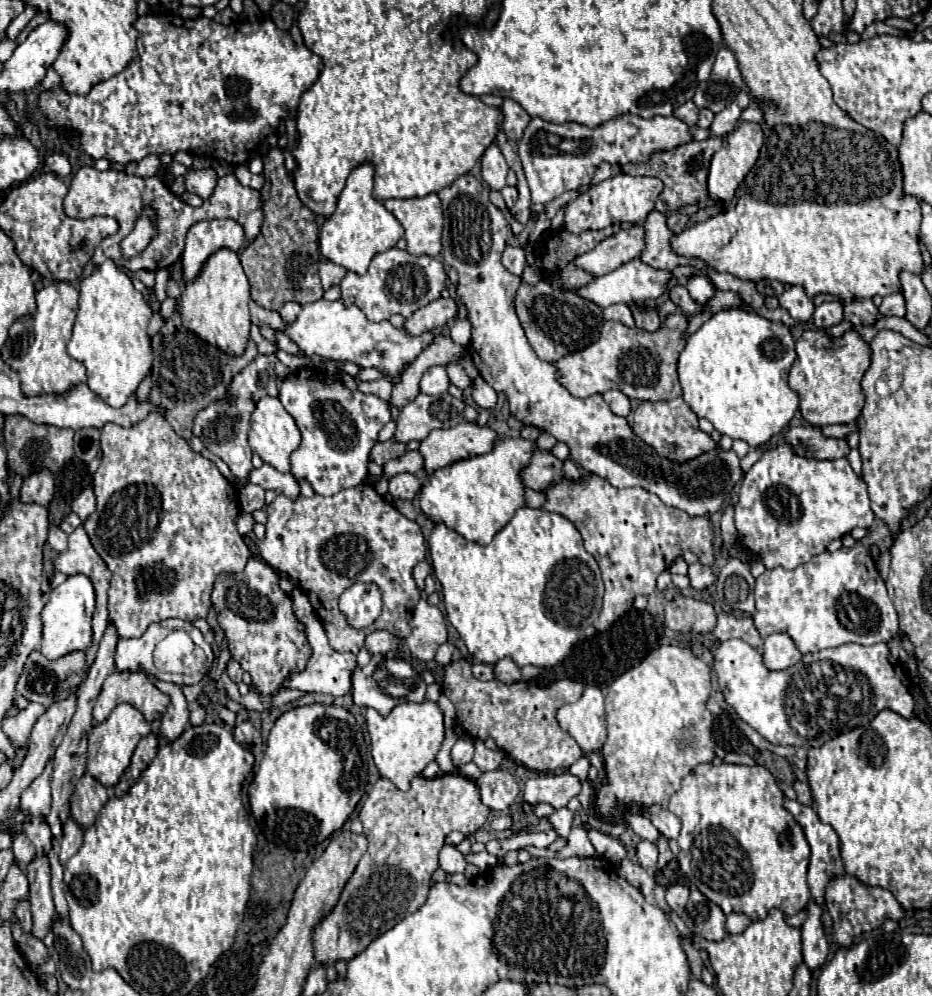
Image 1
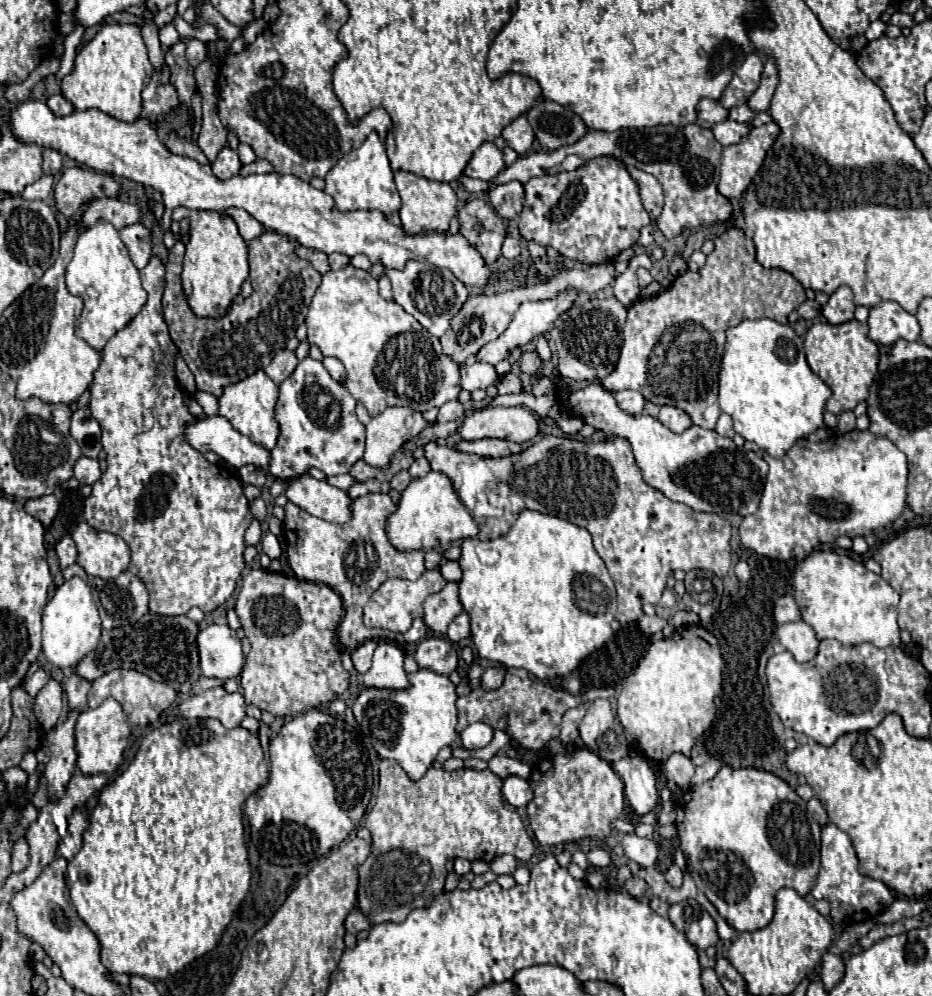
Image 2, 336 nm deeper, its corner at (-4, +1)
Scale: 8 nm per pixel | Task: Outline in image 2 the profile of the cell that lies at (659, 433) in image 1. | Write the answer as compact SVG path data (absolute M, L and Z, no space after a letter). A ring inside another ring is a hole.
M666 405L660 407L658 421L662 425L666 425L674 433L682 433L682 431L686 431L692 425L690 417L682 409L678 409L678 407L666 407Z

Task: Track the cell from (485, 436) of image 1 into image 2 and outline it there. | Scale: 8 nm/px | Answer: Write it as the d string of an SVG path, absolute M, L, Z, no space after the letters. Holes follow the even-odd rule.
M526 407L478 409L464 419L458 433L466 441L498 437L524 443L538 435L538 419Z

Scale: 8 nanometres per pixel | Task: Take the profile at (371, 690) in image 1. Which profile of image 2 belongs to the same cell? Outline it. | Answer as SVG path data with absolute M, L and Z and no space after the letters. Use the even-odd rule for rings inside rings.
M380 641L374 657L372 667L362 675L364 687L378 687L378 689L406 689L408 677L404 671L404 653L388 641Z

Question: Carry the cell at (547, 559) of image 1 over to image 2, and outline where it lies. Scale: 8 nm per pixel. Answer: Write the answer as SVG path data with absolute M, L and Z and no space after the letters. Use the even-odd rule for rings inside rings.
M524 509L518 517L518 521L512 525L510 533L492 541L480 541L480 539L464 539L462 543L462 557L460 557L460 567L464 571L462 581L460 581L460 601L464 605L464 611L470 615L472 619L472 639L474 645L480 653L480 657L490 659L490 661L498 661L506 667L522 667L530 673L534 673L538 679L552 679L552 677L562 677L572 673L580 661L584 657L588 657L590 653L594 653L596 649L600 649L606 641L610 641L614 637L614 631L610 627L610 621L616 615L616 589L614 589L614 581L608 575L608 569L604 565L604 561L600 559L600 555L596 553L594 545L592 545L592 535L578 527L572 525L570 521L552 517L552 515L544 515L538 511L530 511Z

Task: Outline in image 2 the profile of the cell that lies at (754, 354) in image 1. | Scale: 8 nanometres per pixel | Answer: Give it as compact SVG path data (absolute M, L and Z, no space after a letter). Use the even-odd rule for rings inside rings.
M772 319L742 321L728 329L726 351L720 369L720 409L734 421L734 431L746 441L754 441L762 451L776 459L784 459L784 453L802 437L814 433L824 425L824 407L830 399L830 387L816 375L806 363L804 341L788 325L780 325Z

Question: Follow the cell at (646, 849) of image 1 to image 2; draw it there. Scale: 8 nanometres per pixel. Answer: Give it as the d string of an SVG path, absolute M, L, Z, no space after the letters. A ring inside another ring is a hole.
M630 833L630 835L624 835L622 847L624 847L626 857L636 861L640 867L644 867L644 869L654 867L658 847L656 847L656 843L652 839L642 839L636 833Z

